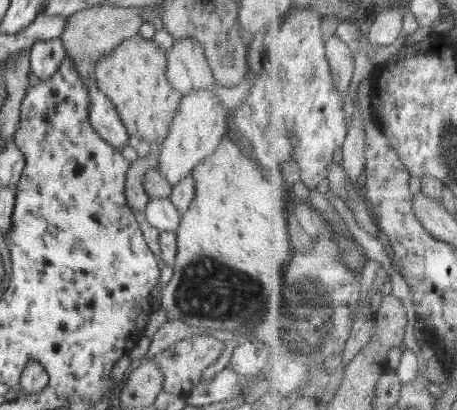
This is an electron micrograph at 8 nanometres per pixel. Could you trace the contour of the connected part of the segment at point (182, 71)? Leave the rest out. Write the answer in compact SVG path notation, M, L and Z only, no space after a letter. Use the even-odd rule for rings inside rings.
M190 35L174 41L173 47L166 51L166 60L167 79L183 95L194 88L216 89L219 86L202 45Z

